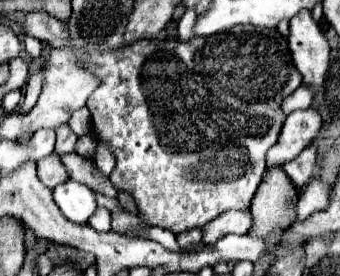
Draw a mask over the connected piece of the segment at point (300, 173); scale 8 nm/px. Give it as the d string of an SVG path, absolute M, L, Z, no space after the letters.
M314 144L306 146L294 160L286 162L286 166L282 166L282 168L298 188L308 184L316 172L316 148L314 148Z

